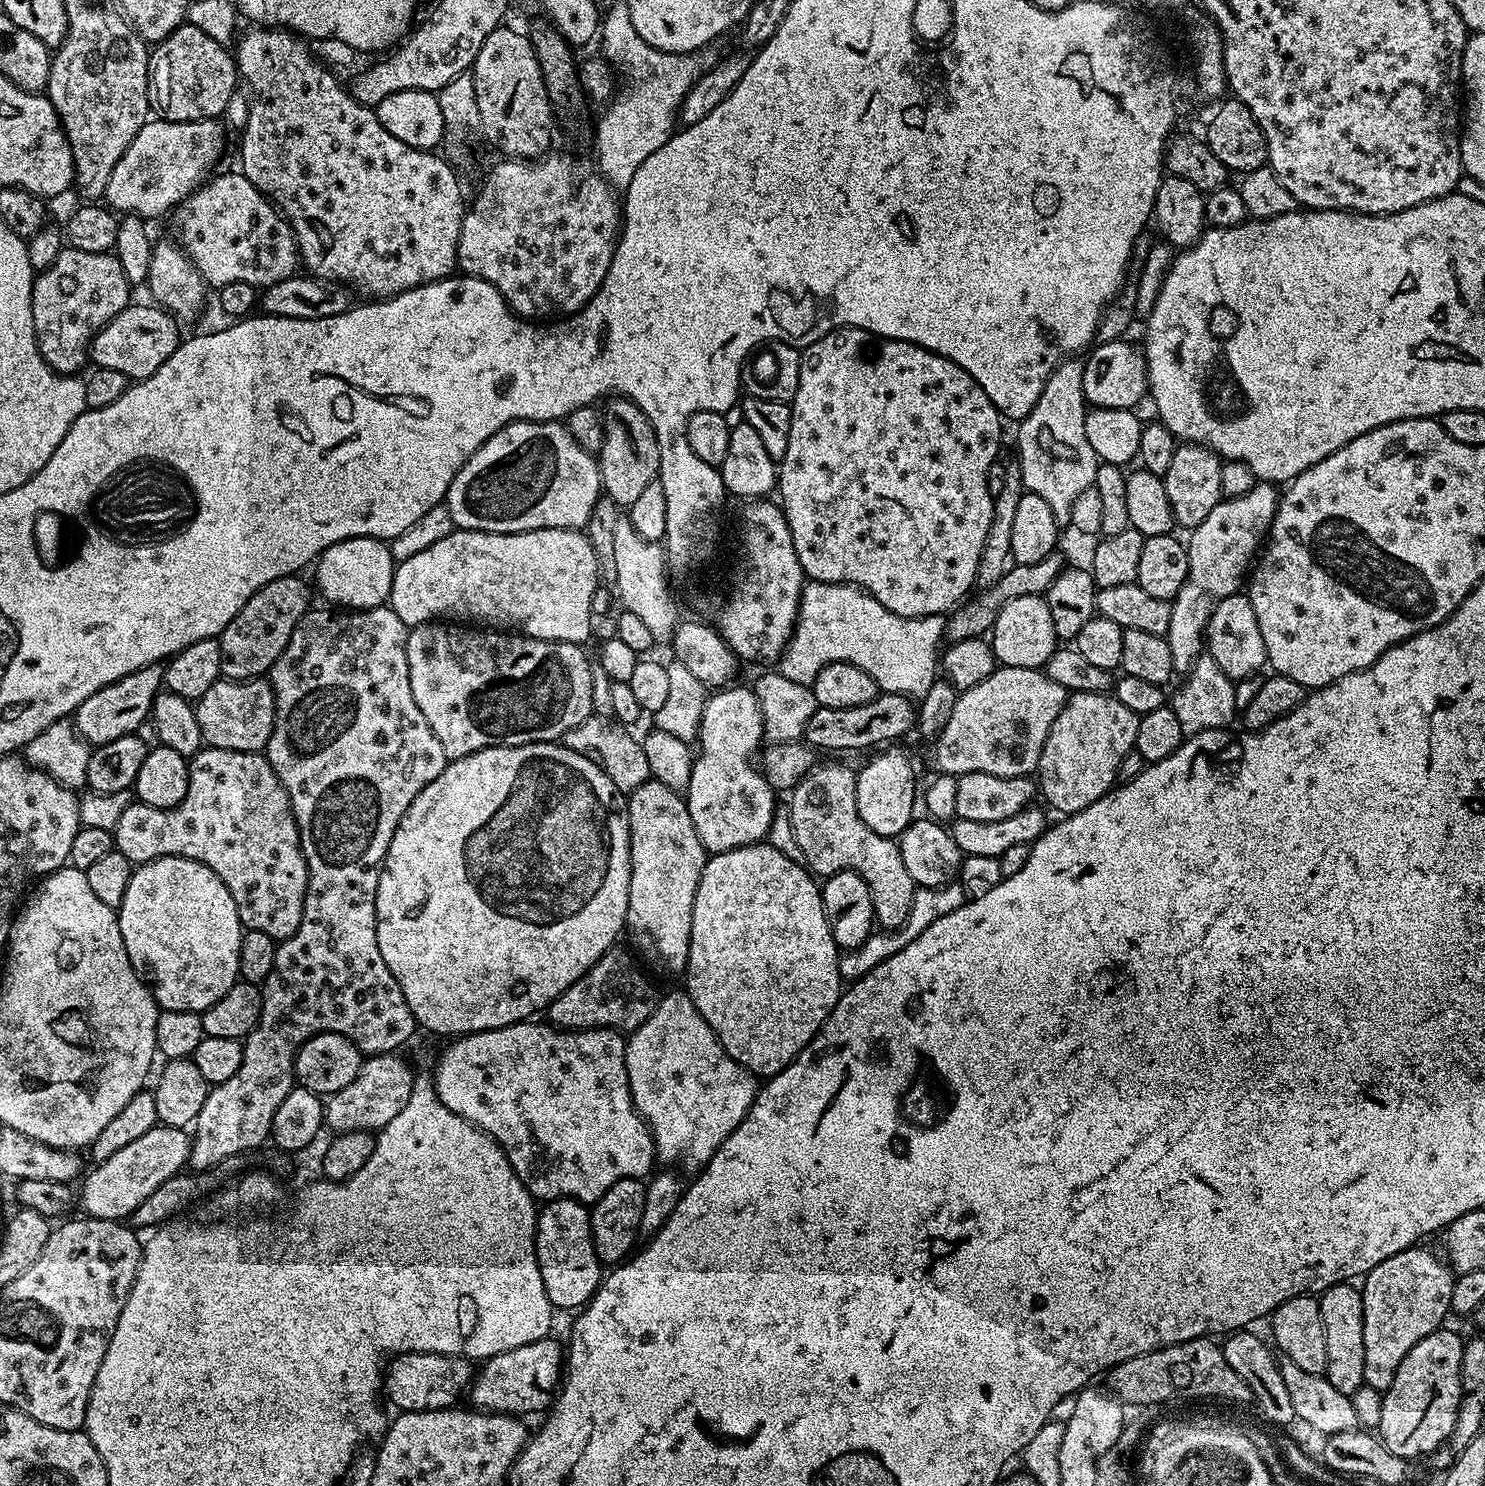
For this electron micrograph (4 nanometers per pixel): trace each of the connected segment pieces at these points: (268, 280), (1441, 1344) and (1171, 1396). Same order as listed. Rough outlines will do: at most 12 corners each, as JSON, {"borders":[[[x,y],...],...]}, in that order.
{"borders":[[[243,171],[176,205],[205,285],[297,275],[296,235]],[[1441,1326],[1383,1393],[1380,1440],[1427,1457],[1460,1409],[1465,1337]],[[1212,1338],[1115,1364],[1124,1404],[1252,1400]]]}

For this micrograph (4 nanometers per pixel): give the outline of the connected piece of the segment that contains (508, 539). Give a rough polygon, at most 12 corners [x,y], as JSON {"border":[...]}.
{"border":[[453,530],[396,565],[409,626],[585,643],[583,531]]}

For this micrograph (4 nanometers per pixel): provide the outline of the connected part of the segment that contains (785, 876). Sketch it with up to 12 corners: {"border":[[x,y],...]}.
{"border":[[770,843],[709,855],[688,997],[760,1078],[842,995],[821,885]]}

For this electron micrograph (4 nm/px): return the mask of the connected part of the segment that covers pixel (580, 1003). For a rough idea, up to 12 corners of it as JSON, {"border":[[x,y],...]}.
{"border":[[613,946],[546,1009],[565,1030],[631,1034],[658,991]]}

